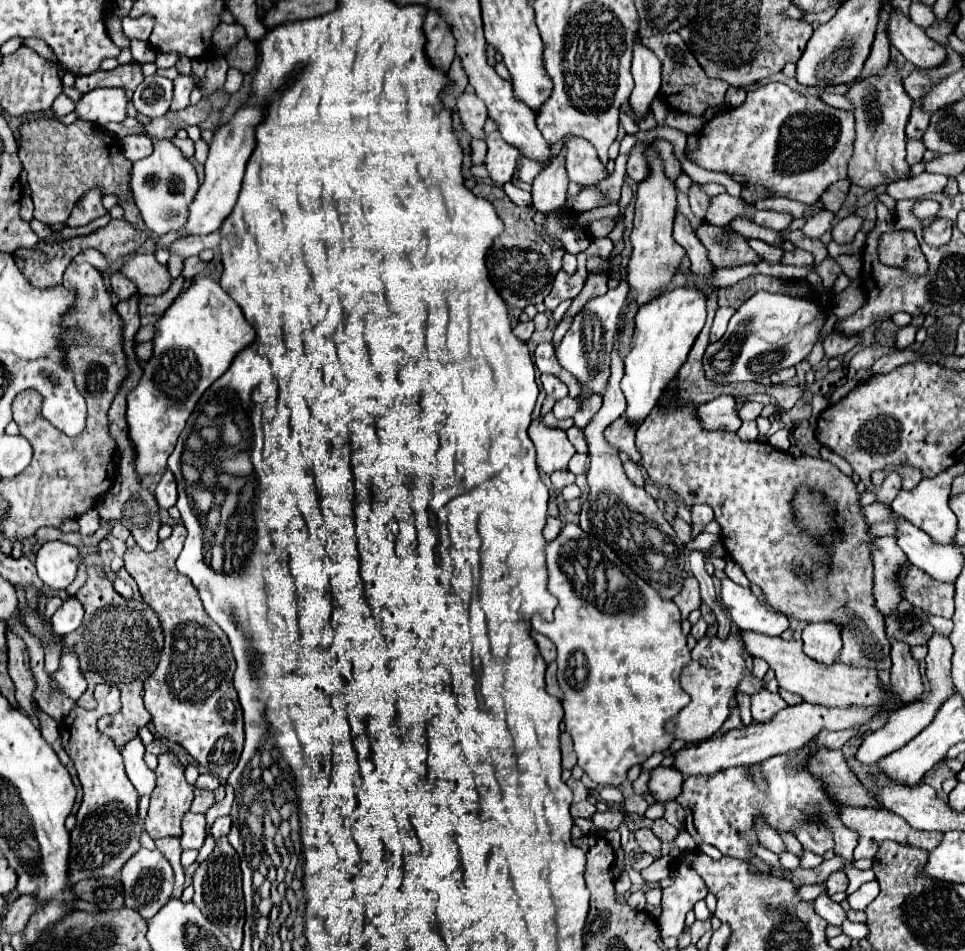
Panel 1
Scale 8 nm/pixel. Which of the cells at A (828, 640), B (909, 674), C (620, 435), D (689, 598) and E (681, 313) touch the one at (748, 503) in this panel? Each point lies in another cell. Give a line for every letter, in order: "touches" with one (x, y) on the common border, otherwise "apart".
A: touches (840, 632)
B: touches (890, 655)
C: touches (636, 446)
D: apart
E: touches (647, 415)

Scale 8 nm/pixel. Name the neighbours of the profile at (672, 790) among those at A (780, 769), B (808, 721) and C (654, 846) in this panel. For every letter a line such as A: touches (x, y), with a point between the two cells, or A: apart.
A: touches (681, 789)
B: touches (678, 771)
C: apart

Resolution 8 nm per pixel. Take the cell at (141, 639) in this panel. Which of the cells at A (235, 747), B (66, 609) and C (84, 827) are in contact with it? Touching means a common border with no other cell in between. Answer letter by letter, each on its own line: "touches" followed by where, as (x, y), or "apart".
A: touches (159, 657)
B: touches (82, 618)
C: touches (109, 714)

